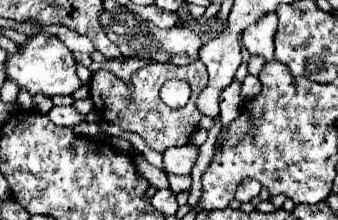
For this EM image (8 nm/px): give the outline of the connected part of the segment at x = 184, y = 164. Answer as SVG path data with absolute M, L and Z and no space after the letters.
M182 146L182 148L170 148L164 154L164 172L168 174L190 174L190 168L196 160L196 148L194 146Z

